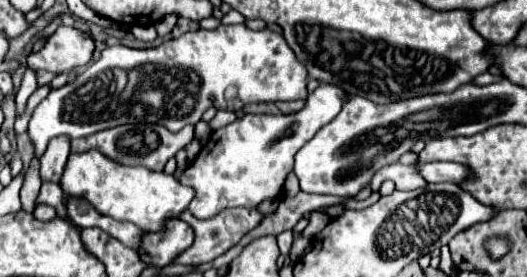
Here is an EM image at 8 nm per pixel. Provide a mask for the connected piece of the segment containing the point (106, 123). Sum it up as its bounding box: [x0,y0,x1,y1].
[27,25,307,159]

